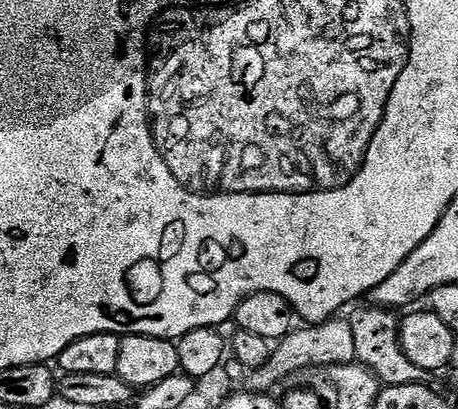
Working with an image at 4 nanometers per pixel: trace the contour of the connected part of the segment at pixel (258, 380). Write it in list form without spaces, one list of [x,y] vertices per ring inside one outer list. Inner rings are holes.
[[[333,317],[316,326],[295,328],[279,340],[264,366],[253,370],[248,377],[253,392],[269,392],[286,377],[310,367],[329,368],[331,365],[348,365],[356,361],[352,325],[349,318]]]

